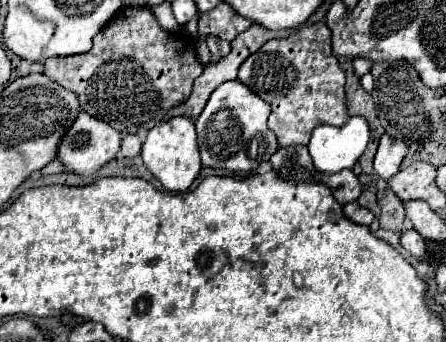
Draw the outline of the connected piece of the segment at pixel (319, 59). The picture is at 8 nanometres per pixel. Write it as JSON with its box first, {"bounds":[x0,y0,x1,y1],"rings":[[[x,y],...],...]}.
{"bounds":[238,23,348,147],"rings":[[[314,23],[310,27],[298,29],[294,35],[288,39],[272,39],[264,43],[256,53],[252,53],[238,71],[238,81],[250,87],[258,97],[262,97],[270,107],[272,113],[268,117],[268,127],[274,131],[278,145],[288,147],[288,145],[308,145],[312,131],[318,125],[334,125],[334,127],[344,127],[348,121],[346,113],[346,97],[344,97],[344,71],[338,65],[338,59],[332,55],[330,49],[330,29],[326,23]]]}

